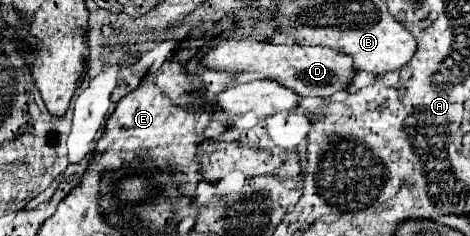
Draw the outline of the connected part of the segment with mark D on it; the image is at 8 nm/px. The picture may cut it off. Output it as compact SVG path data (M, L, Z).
M221 40L211 48L199 64L207 70L229 72L229 74L261 74L267 80L275 80L285 88L291 88L299 96L331 96L337 90L345 90L353 72L349 56L339 54L323 46L275 46L271 42L253 40Z

